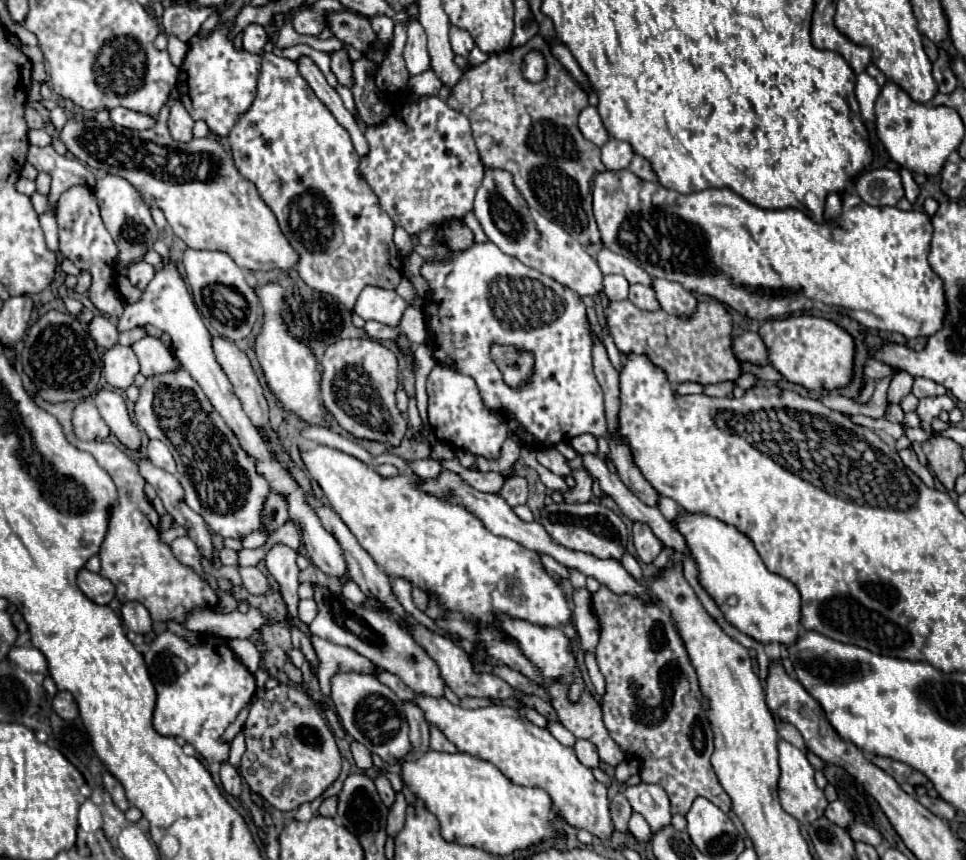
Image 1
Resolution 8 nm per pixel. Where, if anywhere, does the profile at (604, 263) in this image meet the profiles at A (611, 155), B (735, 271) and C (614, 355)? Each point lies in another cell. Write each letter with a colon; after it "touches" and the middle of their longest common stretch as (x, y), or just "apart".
A: apart
B: touches (628, 259)
C: apart

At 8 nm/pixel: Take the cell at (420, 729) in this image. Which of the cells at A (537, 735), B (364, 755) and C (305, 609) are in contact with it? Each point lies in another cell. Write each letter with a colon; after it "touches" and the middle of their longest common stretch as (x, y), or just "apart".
A: touches (420, 709)
B: apart
C: apart

